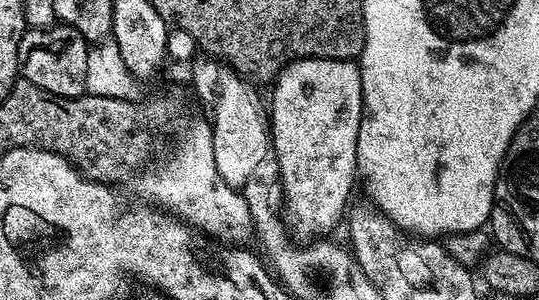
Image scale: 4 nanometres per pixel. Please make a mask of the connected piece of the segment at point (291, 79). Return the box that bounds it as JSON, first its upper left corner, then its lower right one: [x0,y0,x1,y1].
[267,58,363,236]

